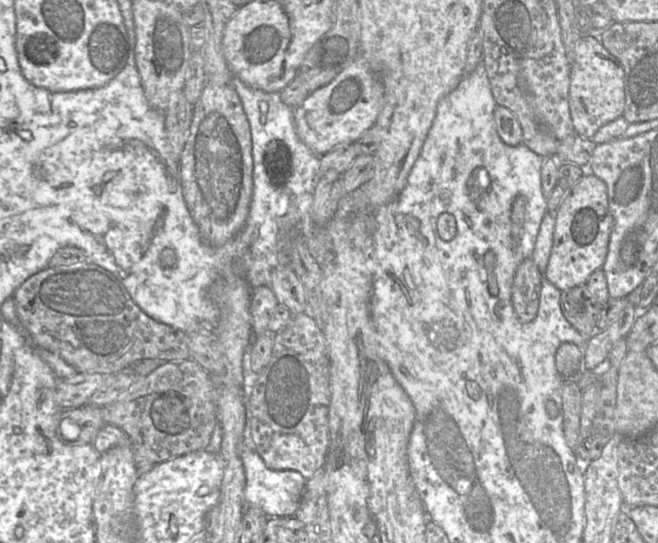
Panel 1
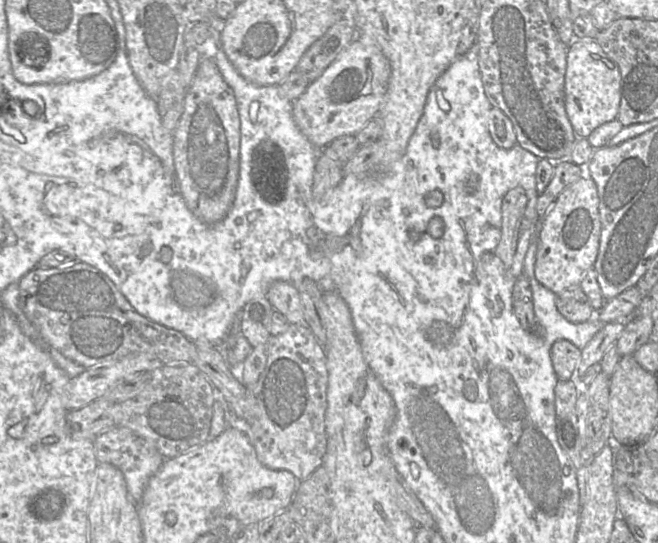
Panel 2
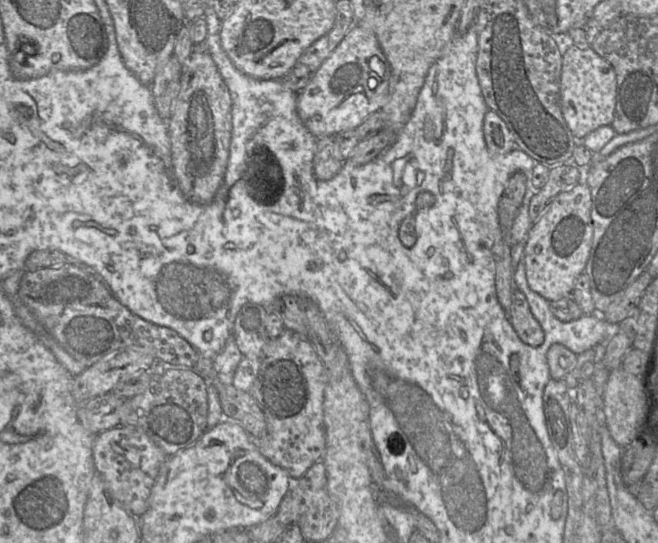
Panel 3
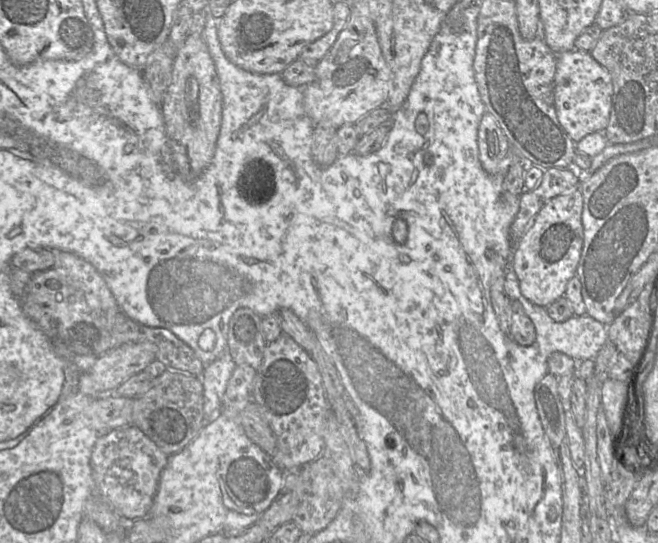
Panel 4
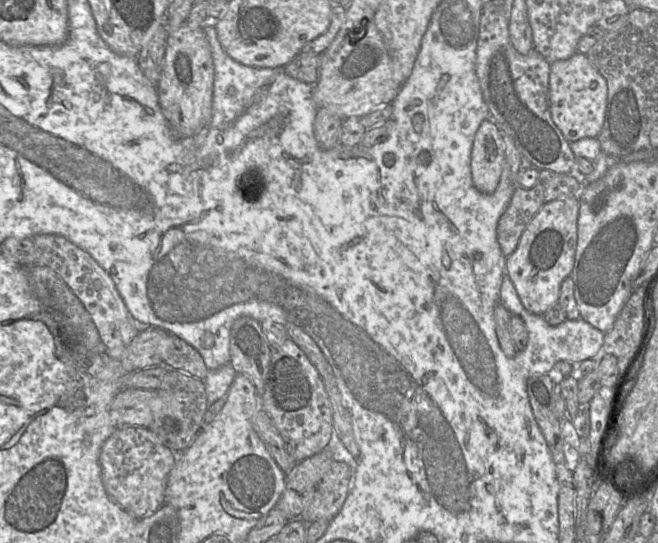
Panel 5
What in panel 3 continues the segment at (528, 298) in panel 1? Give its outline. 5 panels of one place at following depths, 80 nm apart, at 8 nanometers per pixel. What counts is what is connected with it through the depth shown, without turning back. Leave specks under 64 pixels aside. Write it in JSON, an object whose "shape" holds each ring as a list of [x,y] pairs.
{"shape":[[[517,287],[513,289],[511,305],[507,313],[512,329],[522,342],[533,347],[543,343],[543,329],[533,316],[526,296]]]}

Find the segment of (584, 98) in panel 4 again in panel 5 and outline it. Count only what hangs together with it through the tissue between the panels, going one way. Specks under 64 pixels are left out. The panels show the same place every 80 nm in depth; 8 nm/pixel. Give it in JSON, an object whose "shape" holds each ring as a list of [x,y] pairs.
{"shape":[[[576,52],[566,60],[551,63],[549,75],[549,108],[553,122],[565,139],[576,142],[583,138],[597,138],[605,120],[607,82],[588,60],[586,54]]]}

